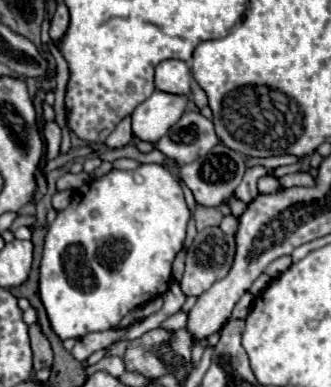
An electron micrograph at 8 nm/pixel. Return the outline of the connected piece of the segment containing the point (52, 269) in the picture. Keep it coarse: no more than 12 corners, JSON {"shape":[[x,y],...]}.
{"shape":[[161,164],[75,190],[39,296],[83,338],[167,292],[191,212]]}

